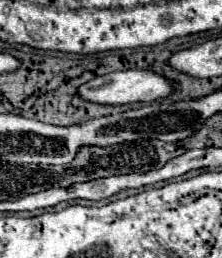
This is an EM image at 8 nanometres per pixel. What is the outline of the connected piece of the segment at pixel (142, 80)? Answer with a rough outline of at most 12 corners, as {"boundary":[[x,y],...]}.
{"boundary":[[143,69],[95,77],[77,89],[97,105],[157,101],[171,83]]}

